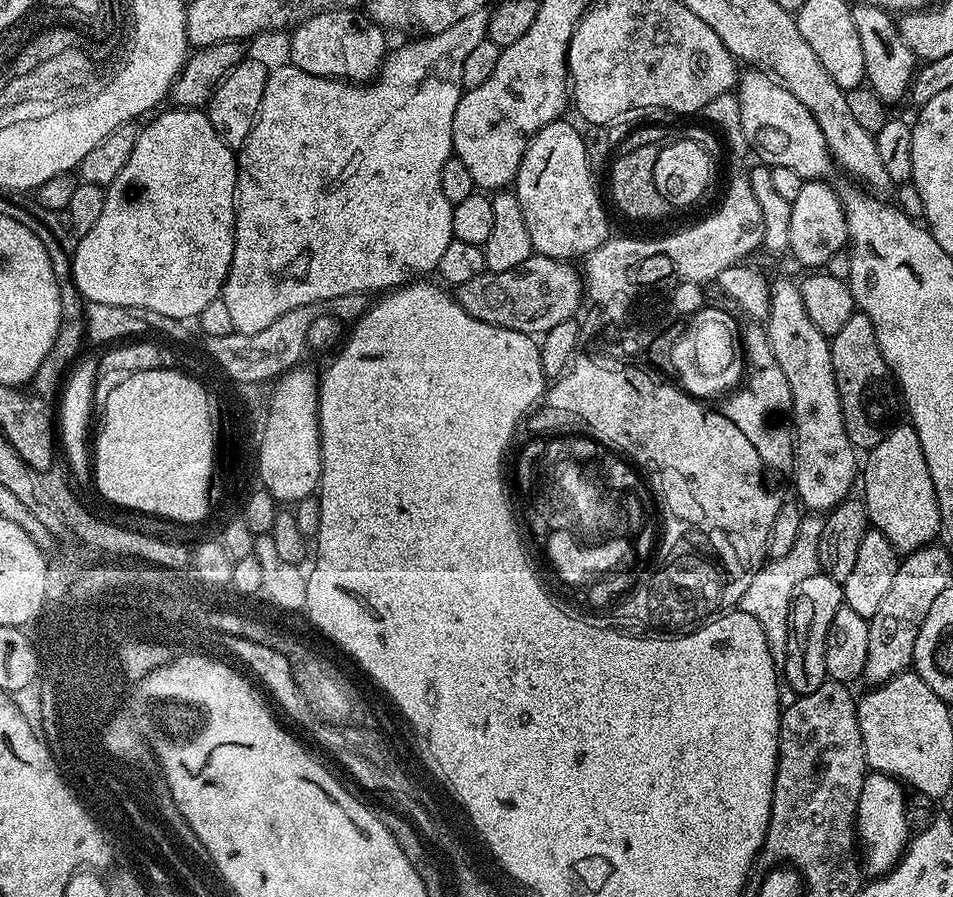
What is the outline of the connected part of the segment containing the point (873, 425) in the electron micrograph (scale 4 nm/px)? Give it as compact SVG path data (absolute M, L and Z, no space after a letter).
M859 310L853 312L851 318L830 338L832 345L832 365L834 366L834 378L838 386L838 398L842 402L842 414L844 415L844 425L846 434L850 442L858 450L870 450L886 438L886 434L891 432L898 423L896 411L901 411L902 400L898 395L898 385L892 378L892 372L886 366L886 358L882 358L882 350L878 346L878 338L874 334L874 326L870 318Z

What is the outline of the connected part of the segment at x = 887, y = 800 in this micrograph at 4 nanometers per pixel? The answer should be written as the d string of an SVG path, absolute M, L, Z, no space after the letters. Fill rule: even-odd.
M873 771L865 775L862 794L856 807L856 830L858 844L862 849L862 864L872 871L873 877L884 875L898 863L908 847L910 827L908 825L909 801L904 798L905 785L893 776Z

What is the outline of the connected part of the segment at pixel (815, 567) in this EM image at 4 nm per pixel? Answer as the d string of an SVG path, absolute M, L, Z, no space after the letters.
M805 515L798 526L798 538L794 541L792 549L782 558L768 560L764 567L758 570L758 574L754 574L754 582L746 586L746 594L742 594L738 605L739 611L758 618L758 626L762 626L766 634L766 642L770 646L770 654L778 666L783 665L786 658L788 619L794 586L798 586L802 578L810 578L820 572L818 538L822 534L823 525L823 519L819 515Z

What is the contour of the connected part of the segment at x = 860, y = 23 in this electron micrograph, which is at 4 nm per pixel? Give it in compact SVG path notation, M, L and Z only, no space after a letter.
M871 2L856 4L852 9L854 26L858 29L858 38L862 41L862 62L864 63L864 79L867 87L878 94L884 103L895 106L908 95L912 84L912 76L918 67L918 61L910 46L902 42L902 34L894 19L893 13L885 8L874 6Z

